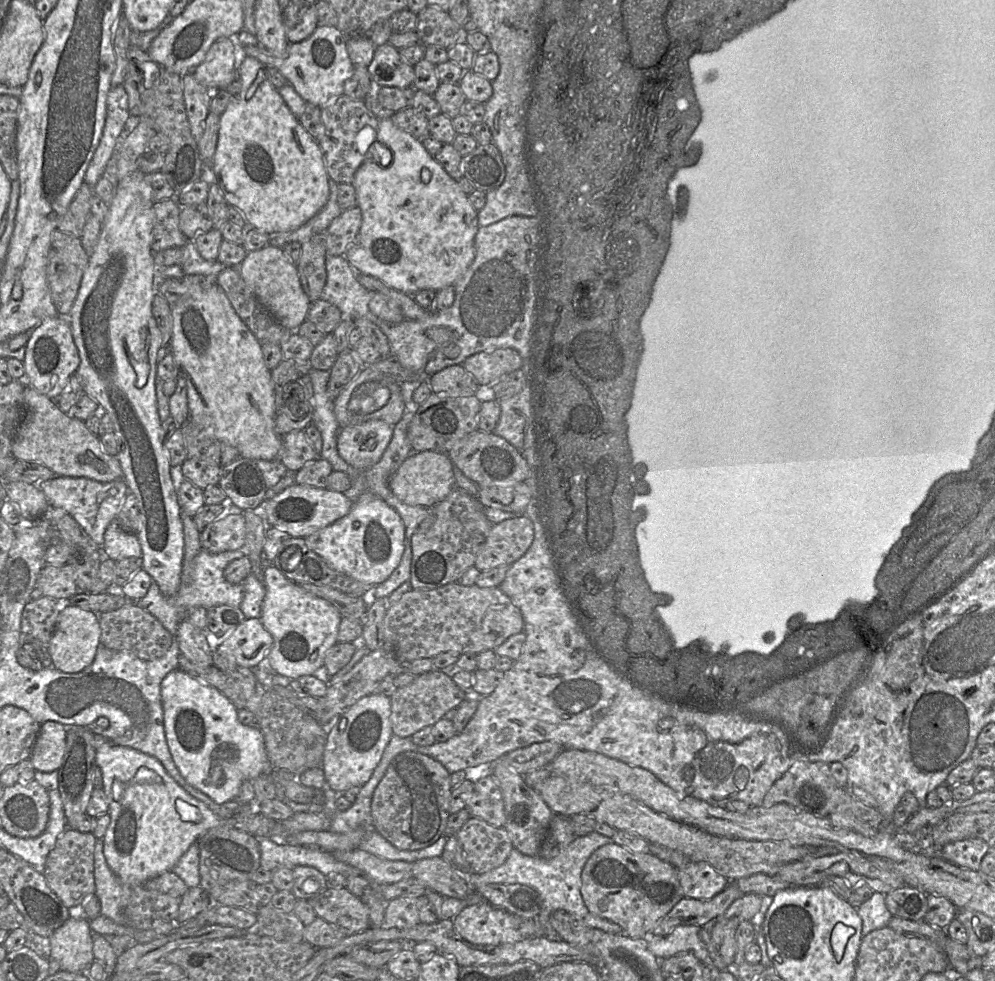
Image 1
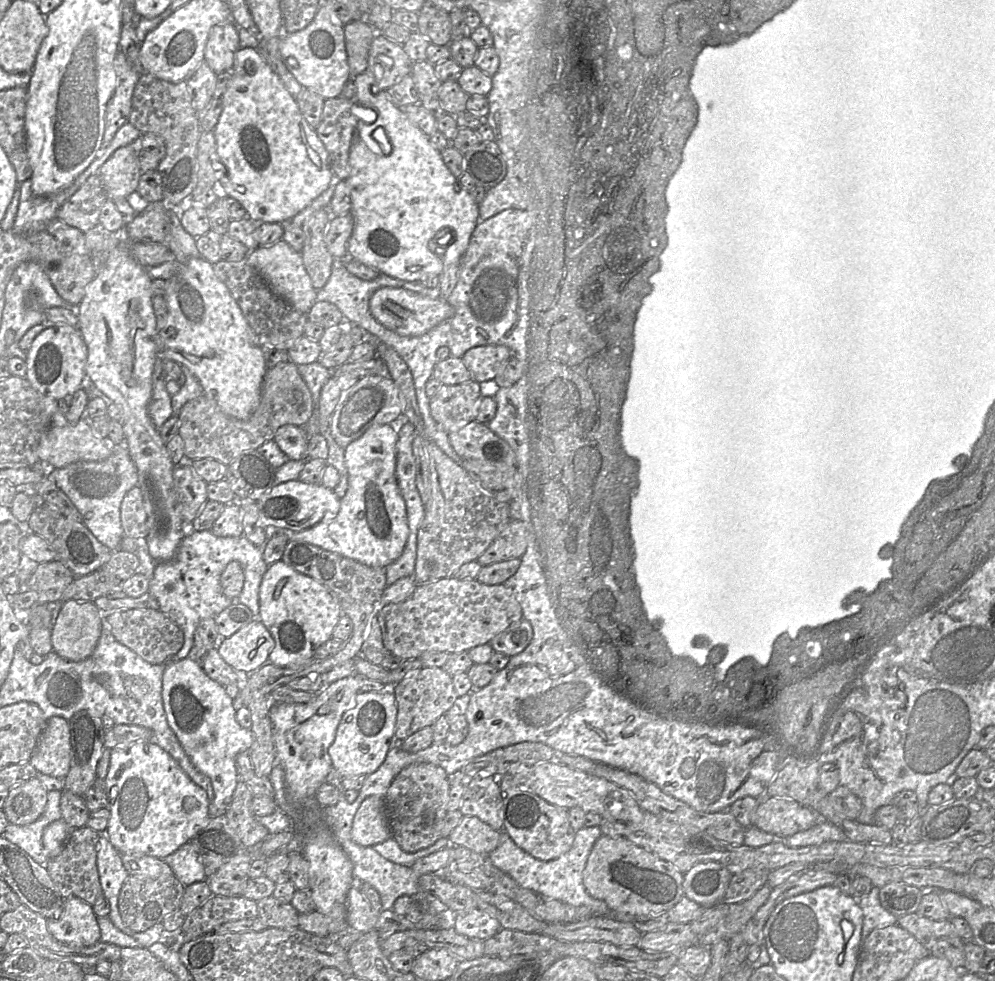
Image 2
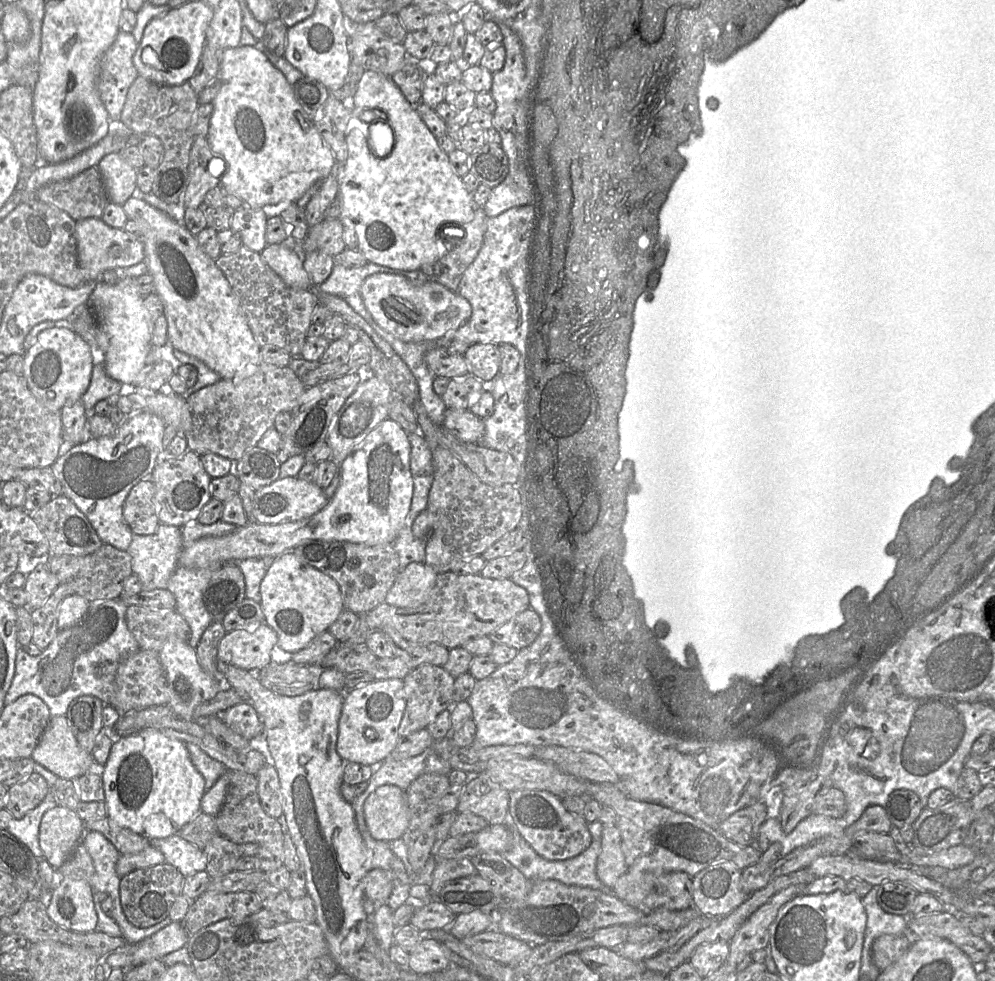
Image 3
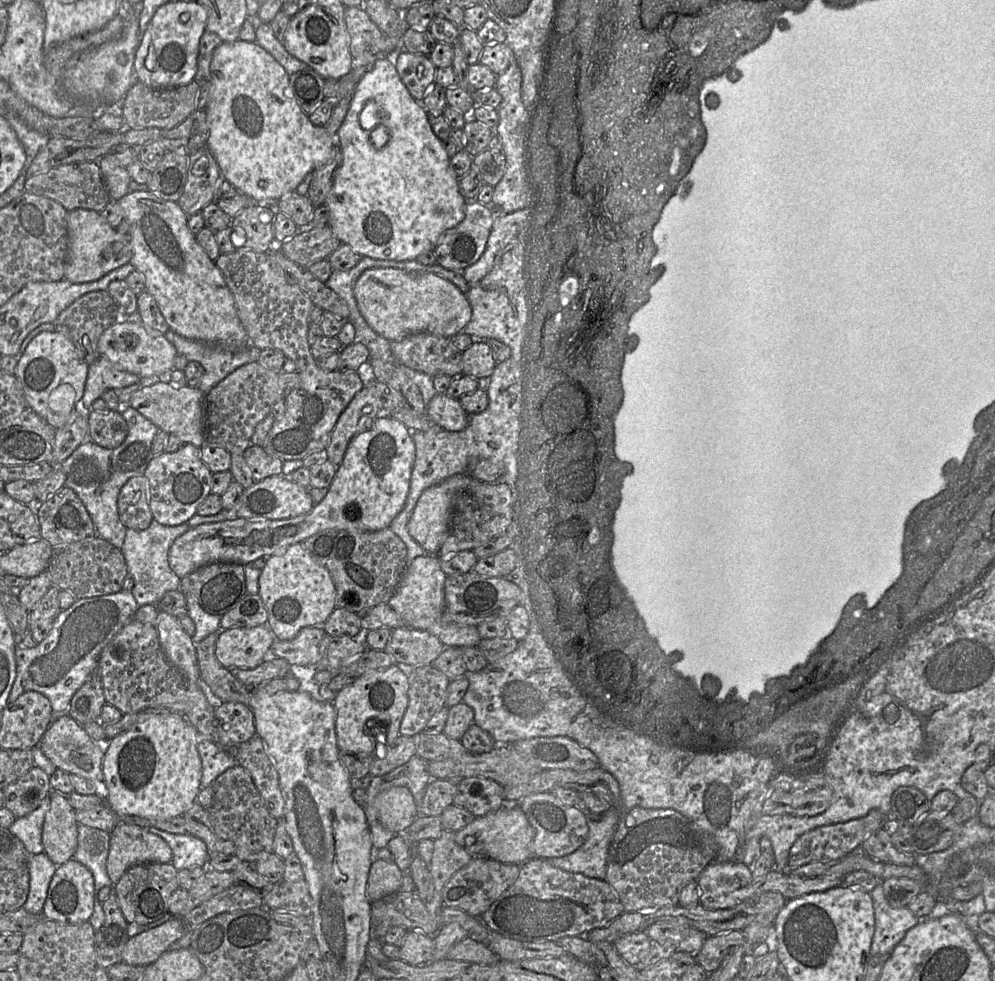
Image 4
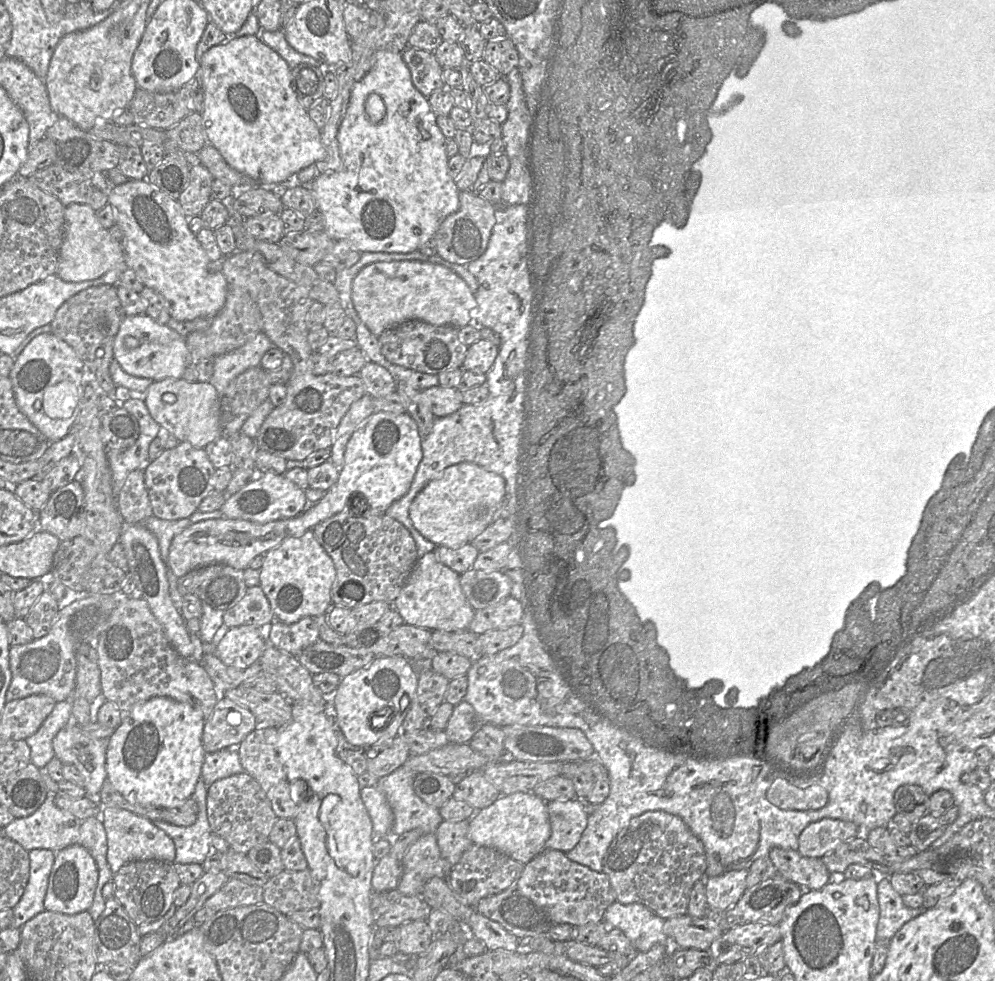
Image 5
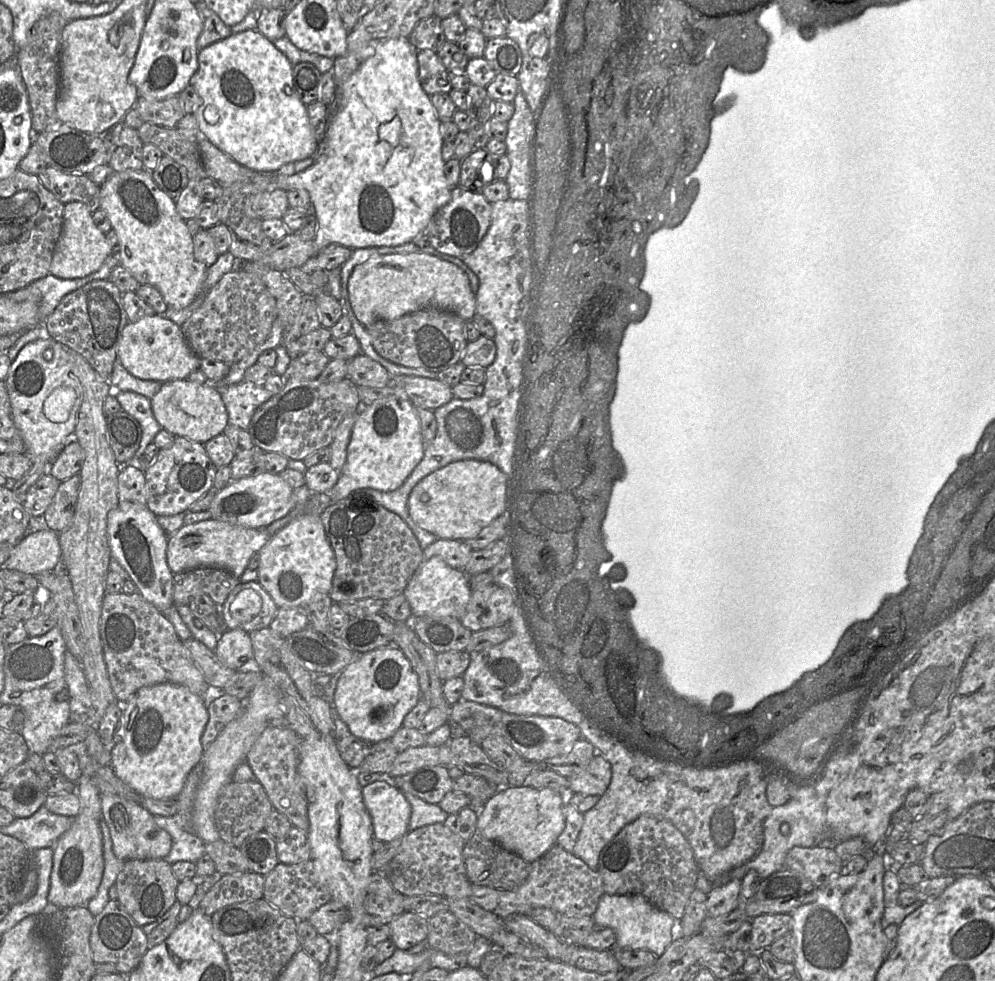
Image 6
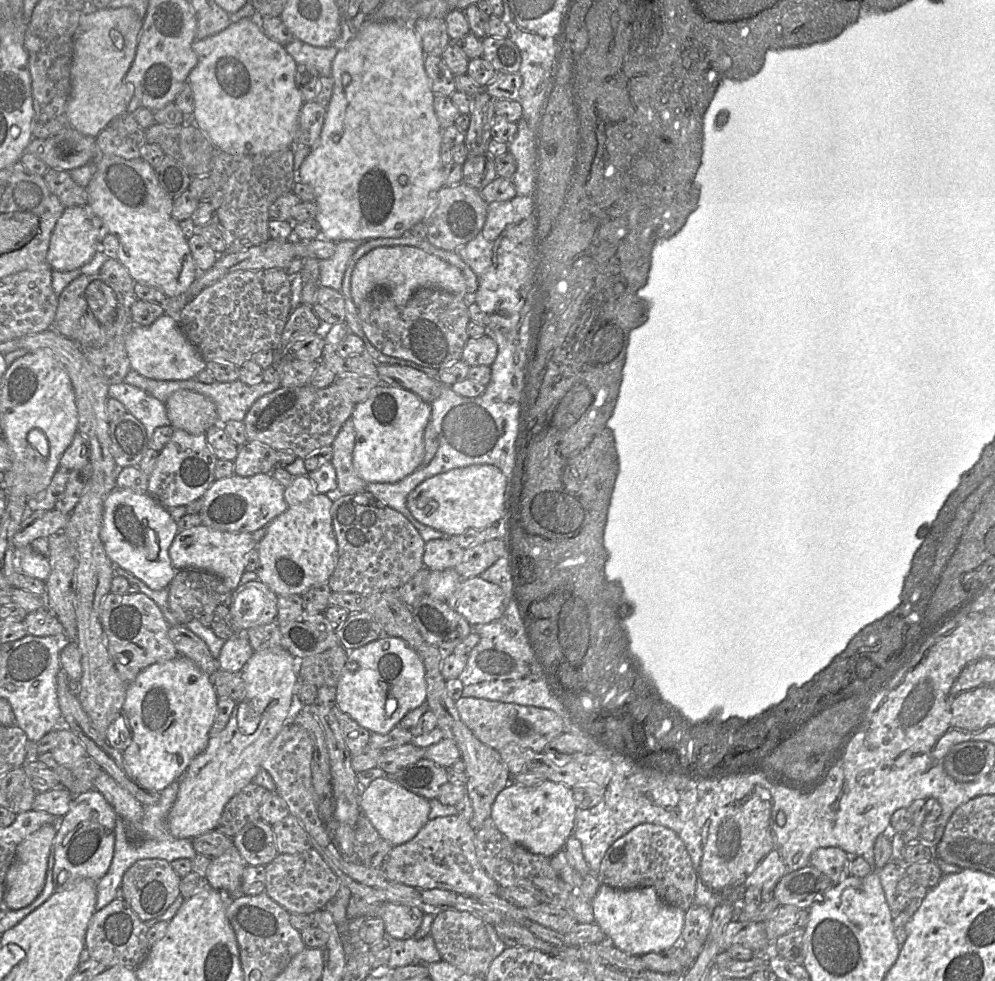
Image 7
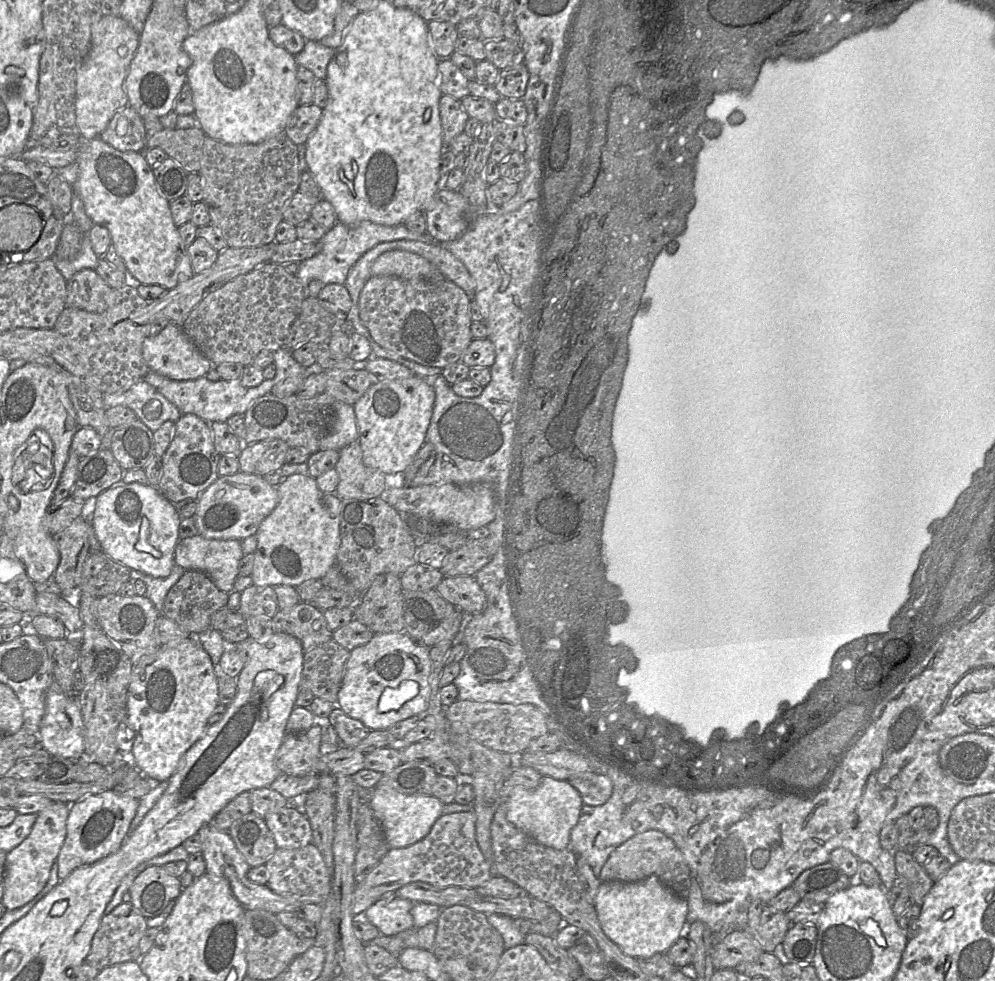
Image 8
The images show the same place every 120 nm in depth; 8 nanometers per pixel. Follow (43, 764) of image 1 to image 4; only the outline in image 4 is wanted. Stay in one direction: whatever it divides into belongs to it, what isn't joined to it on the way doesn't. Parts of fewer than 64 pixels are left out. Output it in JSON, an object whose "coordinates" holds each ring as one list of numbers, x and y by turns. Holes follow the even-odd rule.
{"coordinates":[[64,715,54,720,42,739,39,746,45,756,55,765,69,774,76,774,93,781,103,781,102,763,109,741,93,741,84,727,72,719,69,715]]}

